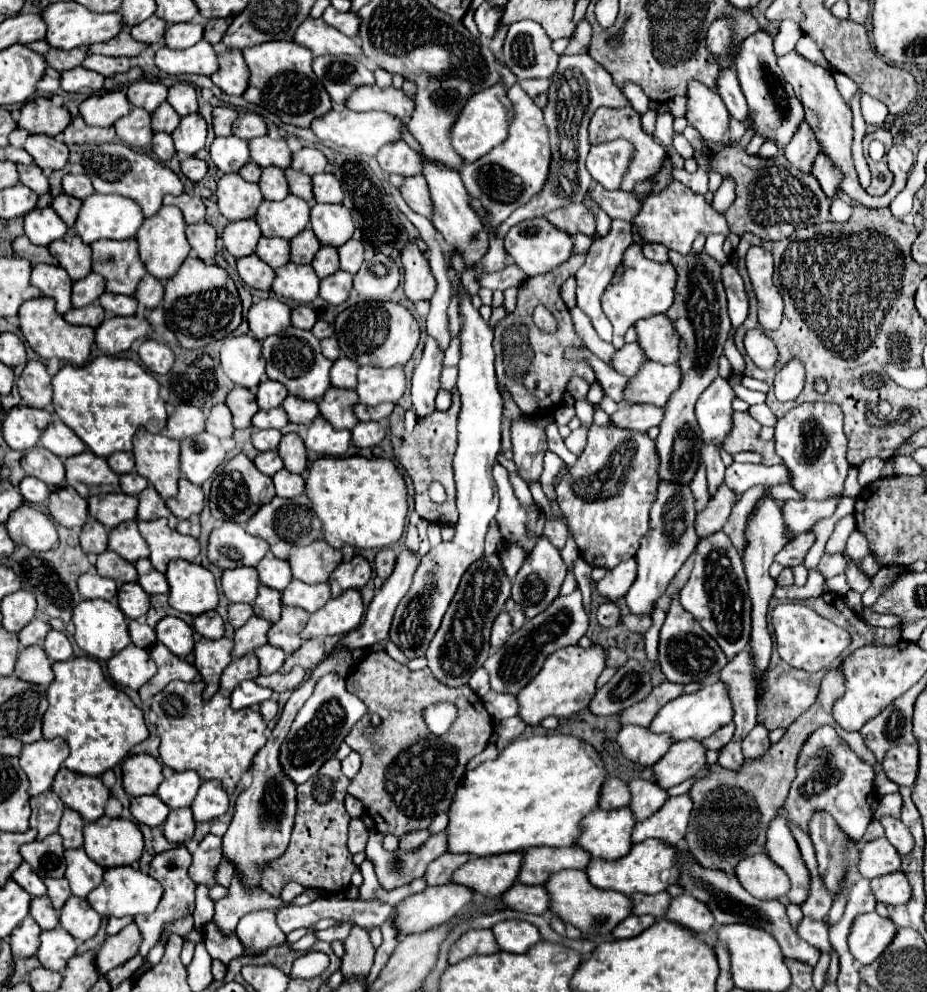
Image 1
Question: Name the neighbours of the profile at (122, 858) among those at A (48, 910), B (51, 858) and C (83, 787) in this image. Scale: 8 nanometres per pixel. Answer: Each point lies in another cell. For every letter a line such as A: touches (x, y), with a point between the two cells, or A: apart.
A: apart
B: apart
C: touches (96, 819)

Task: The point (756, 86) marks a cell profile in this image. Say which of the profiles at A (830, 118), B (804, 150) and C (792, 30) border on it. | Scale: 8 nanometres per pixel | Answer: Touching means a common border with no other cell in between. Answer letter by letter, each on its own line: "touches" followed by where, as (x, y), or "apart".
A: touches (789, 83)
B: touches (792, 135)
C: touches (773, 49)

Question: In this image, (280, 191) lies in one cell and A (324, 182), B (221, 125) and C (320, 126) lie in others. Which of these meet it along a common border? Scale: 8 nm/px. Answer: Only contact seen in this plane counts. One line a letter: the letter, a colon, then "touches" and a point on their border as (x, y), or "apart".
A: apart
B: apart
C: apart

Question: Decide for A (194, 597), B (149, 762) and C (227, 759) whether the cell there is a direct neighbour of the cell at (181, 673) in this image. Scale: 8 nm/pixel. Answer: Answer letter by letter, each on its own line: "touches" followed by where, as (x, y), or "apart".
A: apart
B: apart
C: touches (168, 683)

